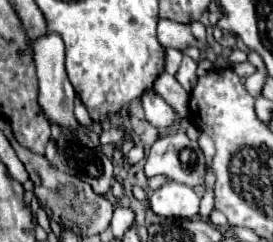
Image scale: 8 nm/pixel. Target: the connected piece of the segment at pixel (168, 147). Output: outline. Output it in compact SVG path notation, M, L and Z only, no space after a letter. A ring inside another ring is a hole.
M182 128L178 130L178 134L160 138L152 144L144 172L148 178L162 174L190 188L204 186L204 154L198 142L190 140Z

